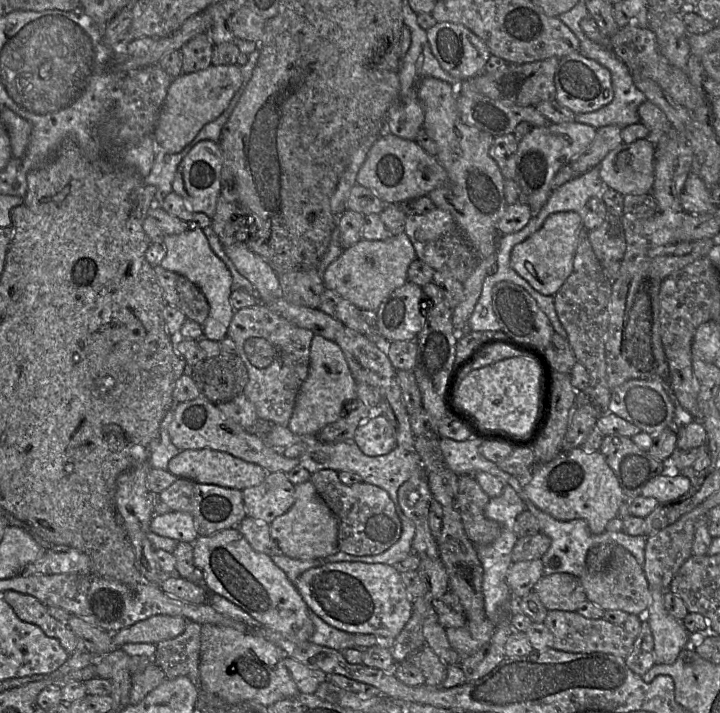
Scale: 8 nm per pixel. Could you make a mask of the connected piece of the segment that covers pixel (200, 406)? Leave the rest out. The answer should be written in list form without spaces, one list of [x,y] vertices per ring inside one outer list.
[[[204,396],[175,404],[174,419],[170,423],[169,437],[180,450],[210,448],[226,452],[246,462],[257,464],[268,473],[287,473],[299,465],[298,458],[288,458],[268,446],[259,436],[246,431],[242,426],[227,418],[218,407]]]

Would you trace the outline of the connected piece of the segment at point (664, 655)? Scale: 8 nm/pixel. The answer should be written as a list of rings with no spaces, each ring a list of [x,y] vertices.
[[[652,589],[651,604],[644,618],[649,623],[653,640],[655,664],[672,664],[681,651],[693,642],[693,636],[681,621],[672,617],[664,607],[665,589]]]

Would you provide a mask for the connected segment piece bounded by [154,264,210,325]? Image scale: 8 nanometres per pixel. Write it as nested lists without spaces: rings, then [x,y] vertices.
[[[160,264],[154,267],[154,271],[166,304],[180,310],[187,319],[203,325],[209,316],[210,305],[198,286]]]

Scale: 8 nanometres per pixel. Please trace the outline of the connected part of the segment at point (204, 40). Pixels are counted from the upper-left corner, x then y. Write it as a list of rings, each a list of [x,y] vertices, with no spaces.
[[[200,33],[186,42],[180,49],[182,74],[204,70],[211,65],[214,45],[205,33]]]

